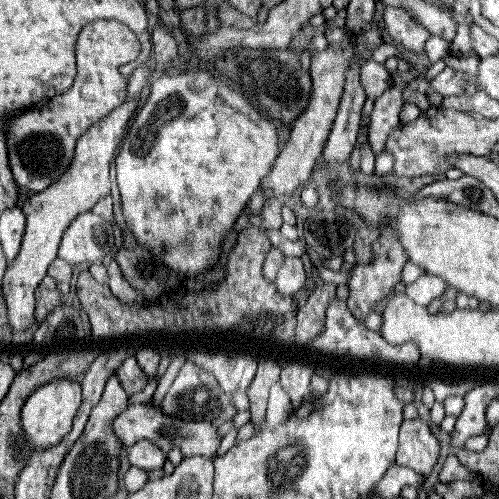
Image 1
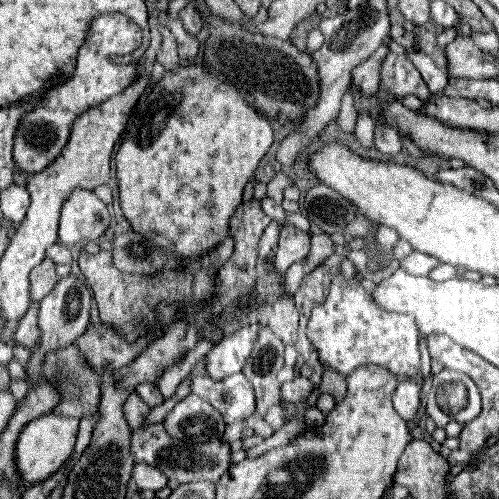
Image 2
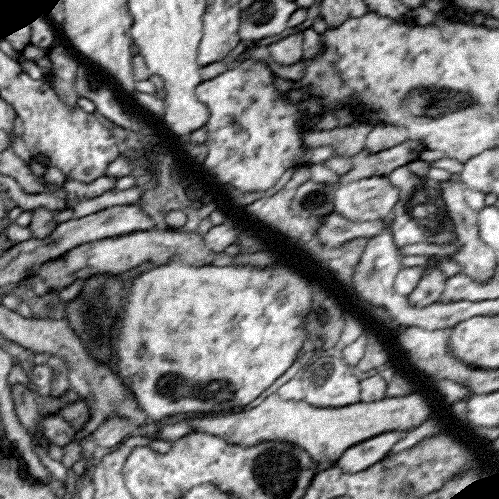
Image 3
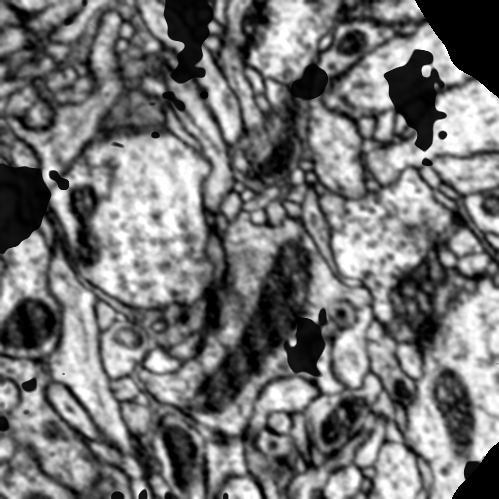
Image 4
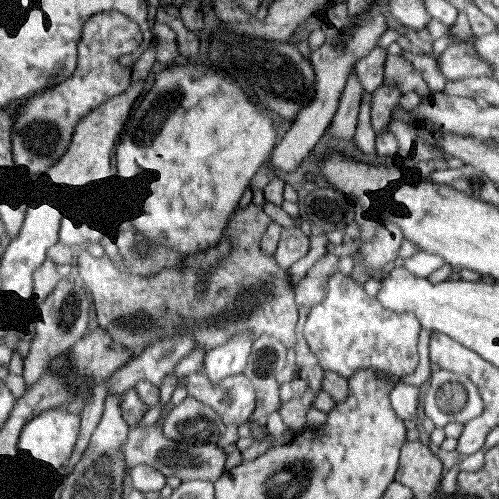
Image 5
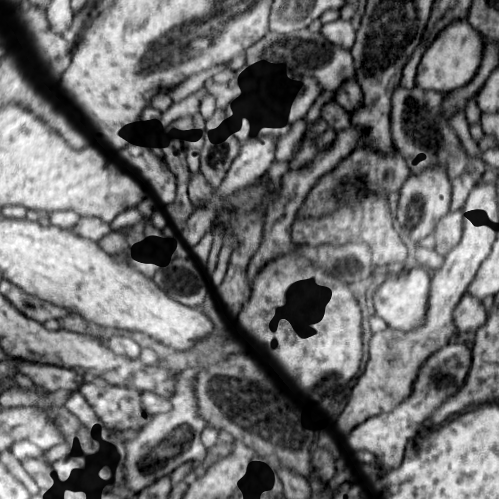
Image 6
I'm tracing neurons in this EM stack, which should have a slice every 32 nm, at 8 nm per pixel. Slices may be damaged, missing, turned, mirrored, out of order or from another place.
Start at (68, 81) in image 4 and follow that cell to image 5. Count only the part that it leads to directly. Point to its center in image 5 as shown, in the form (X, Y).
(246, 0)

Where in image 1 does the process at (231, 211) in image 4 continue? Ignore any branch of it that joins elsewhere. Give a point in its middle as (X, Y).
(271, 218)

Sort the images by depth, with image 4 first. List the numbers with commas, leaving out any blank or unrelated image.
4, 3, 1, 5, 2, 6

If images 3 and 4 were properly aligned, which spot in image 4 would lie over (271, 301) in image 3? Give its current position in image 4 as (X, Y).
(181, 268)

